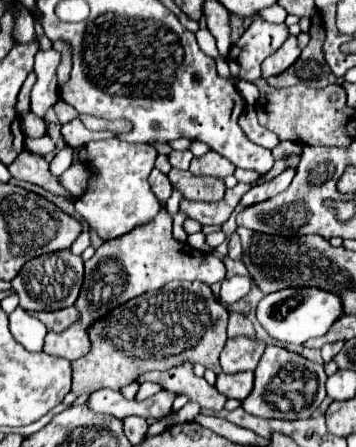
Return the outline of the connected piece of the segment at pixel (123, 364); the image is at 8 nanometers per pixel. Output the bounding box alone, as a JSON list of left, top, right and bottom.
[72,282,228,396]

